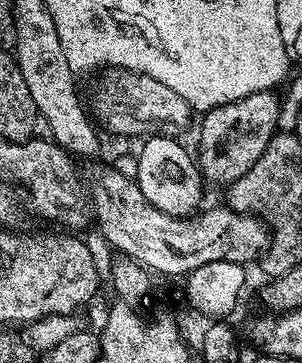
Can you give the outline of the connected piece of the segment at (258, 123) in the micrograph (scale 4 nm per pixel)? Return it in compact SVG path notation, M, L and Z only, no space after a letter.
M273 91L248 94L248 98L213 108L201 117L202 129L198 132L196 163L207 185L232 185L241 176L248 174L252 166L256 166L260 154L264 154L268 142L279 131L281 103L279 97L274 95Z

